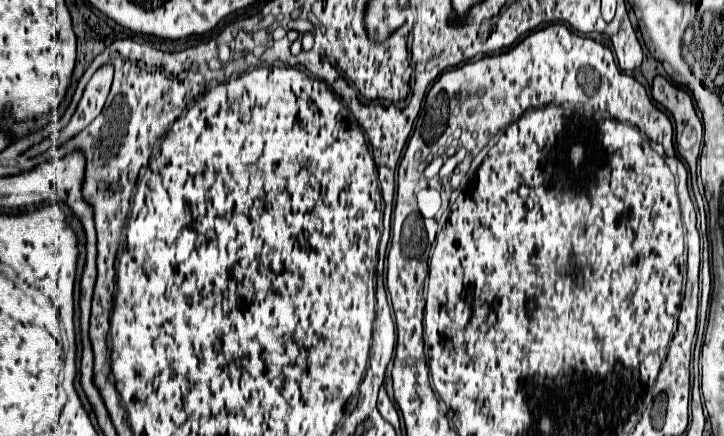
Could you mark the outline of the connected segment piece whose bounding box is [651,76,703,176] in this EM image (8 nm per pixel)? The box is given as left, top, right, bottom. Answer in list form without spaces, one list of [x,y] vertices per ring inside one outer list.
[[[657,76],[653,80],[651,94],[653,94],[655,102],[665,106],[673,114],[677,152],[687,162],[690,175],[697,176],[697,162],[699,152],[701,152],[703,126],[701,126],[701,122],[695,114],[691,96],[663,76]]]

